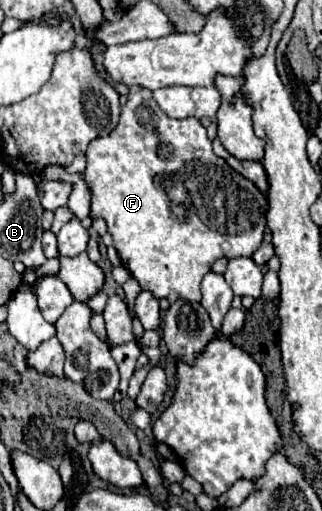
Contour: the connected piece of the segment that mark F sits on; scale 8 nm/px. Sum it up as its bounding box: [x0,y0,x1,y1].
[84,86,268,304]

